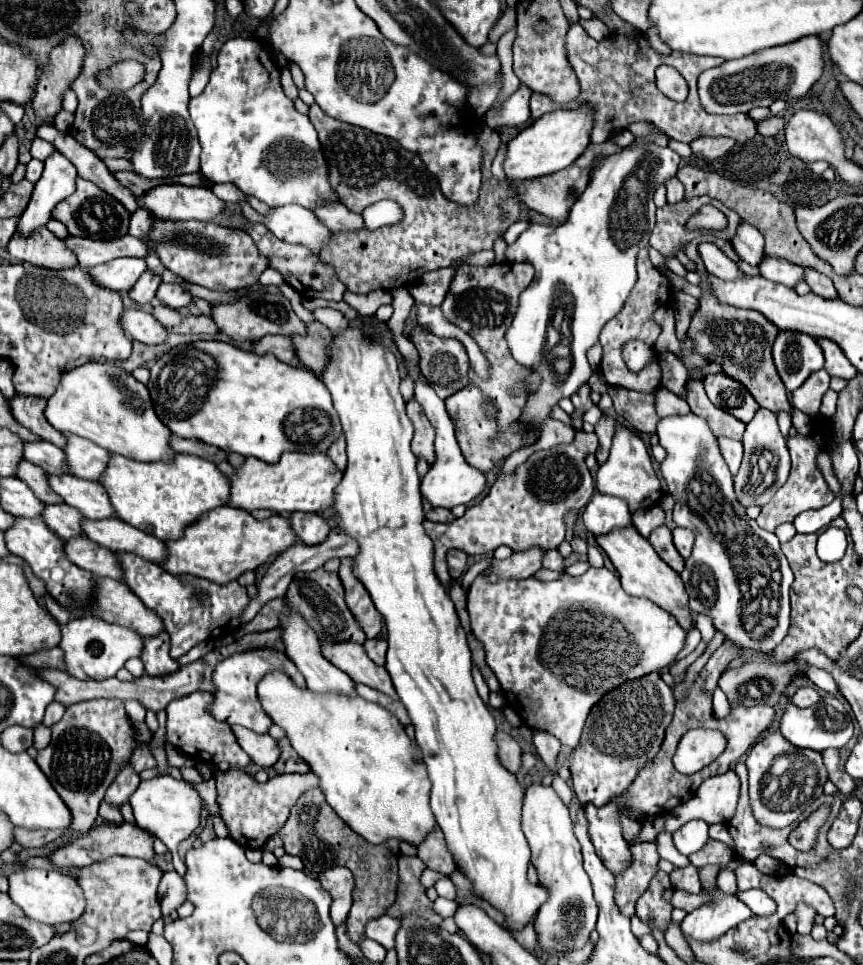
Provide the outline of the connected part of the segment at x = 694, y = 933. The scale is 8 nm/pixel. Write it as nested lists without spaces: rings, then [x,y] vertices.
[[[718,885],[704,891],[704,895],[708,901],[700,909],[688,913],[680,923],[684,935],[690,935],[698,941],[710,941],[752,917],[752,911],[748,911],[748,907],[740,903],[736,895],[720,891]]]

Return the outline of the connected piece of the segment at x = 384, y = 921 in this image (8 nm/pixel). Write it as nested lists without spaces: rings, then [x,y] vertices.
[[[380,915],[380,917],[372,919],[372,921],[368,921],[366,937],[374,939],[376,943],[380,943],[386,949],[392,949],[394,947],[394,935],[396,935],[398,927],[400,927],[398,919],[388,917],[388,915]]]

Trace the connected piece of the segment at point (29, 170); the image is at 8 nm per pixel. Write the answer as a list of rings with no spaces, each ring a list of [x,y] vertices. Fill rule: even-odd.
[[[32,159],[32,161],[28,163],[28,167],[26,167],[26,179],[28,179],[30,183],[36,183],[36,181],[40,179],[40,175],[42,175],[42,169],[44,169],[44,163],[38,161],[38,159]]]

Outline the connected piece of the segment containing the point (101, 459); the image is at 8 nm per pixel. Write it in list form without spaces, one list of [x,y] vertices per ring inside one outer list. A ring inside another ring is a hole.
[[[68,433],[66,435],[66,461],[70,467],[70,473],[80,477],[80,479],[90,479],[98,481],[102,471],[106,469],[108,463],[108,451],[98,447],[96,443],[82,439],[78,435]]]

